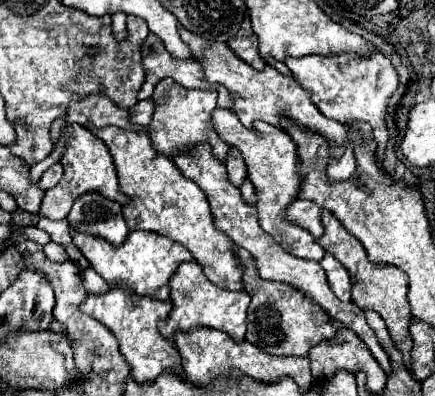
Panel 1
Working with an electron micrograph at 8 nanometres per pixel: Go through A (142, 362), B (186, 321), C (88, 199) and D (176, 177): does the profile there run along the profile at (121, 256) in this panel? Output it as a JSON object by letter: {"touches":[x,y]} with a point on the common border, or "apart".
{"A":{"touches":[139,294]},"B":{"touches":[174,274]},"C":{"touches":[99,236]},"D":{"touches":[168,237]}}

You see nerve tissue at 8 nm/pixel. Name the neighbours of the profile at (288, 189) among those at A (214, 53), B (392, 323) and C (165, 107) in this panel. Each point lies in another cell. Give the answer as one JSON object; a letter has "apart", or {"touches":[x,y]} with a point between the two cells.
{"A":{"touches":[253,123]},"B":{"touches":[320,245]},"C":{"touches":[217,132]}}

